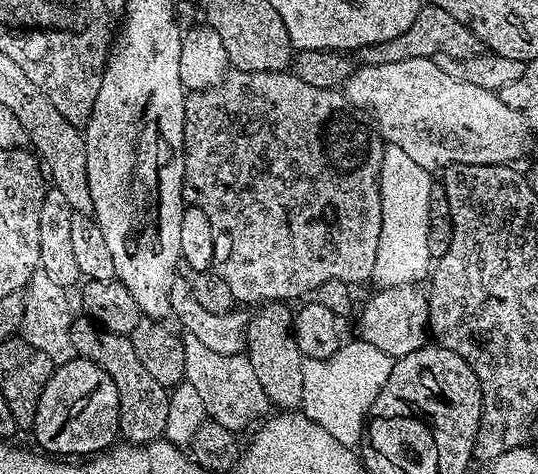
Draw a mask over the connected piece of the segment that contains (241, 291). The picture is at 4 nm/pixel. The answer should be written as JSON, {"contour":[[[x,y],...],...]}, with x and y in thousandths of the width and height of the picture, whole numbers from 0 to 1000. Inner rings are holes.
{"contour":[[[433,146],[418,156],[416,167],[401,181],[392,181],[381,190],[355,192],[342,209],[342,424],[351,435],[366,435],[375,439],[375,447],[383,447],[383,456],[390,462],[390,481],[398,496],[398,549],[394,551],[394,570],[413,591],[420,591],[422,603],[428,608],[433,631],[441,639],[446,637],[476,637],[474,641],[528,641],[537,633],[533,629],[558,629],[578,622],[595,601],[606,593],[632,591],[649,599],[677,599],[686,593],[695,574],[695,549],[703,542],[703,506],[710,498],[710,422],[706,420],[706,357],[710,354],[710,329],[714,327],[714,310],[717,306],[704,281],[680,255],[678,243],[656,224],[651,209],[639,200],[630,188],[608,190],[606,186],[584,186],[584,177],[569,177],[569,169],[561,169],[546,152],[450,152]]]}

